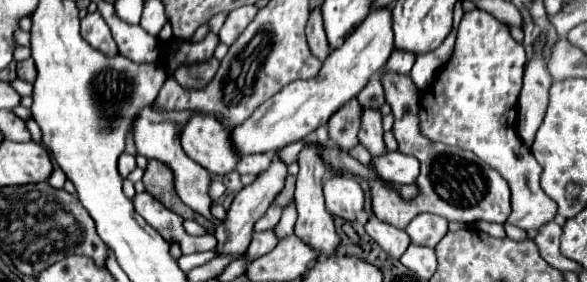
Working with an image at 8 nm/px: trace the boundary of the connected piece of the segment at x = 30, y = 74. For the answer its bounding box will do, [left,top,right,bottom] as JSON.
[16,58,36,82]

